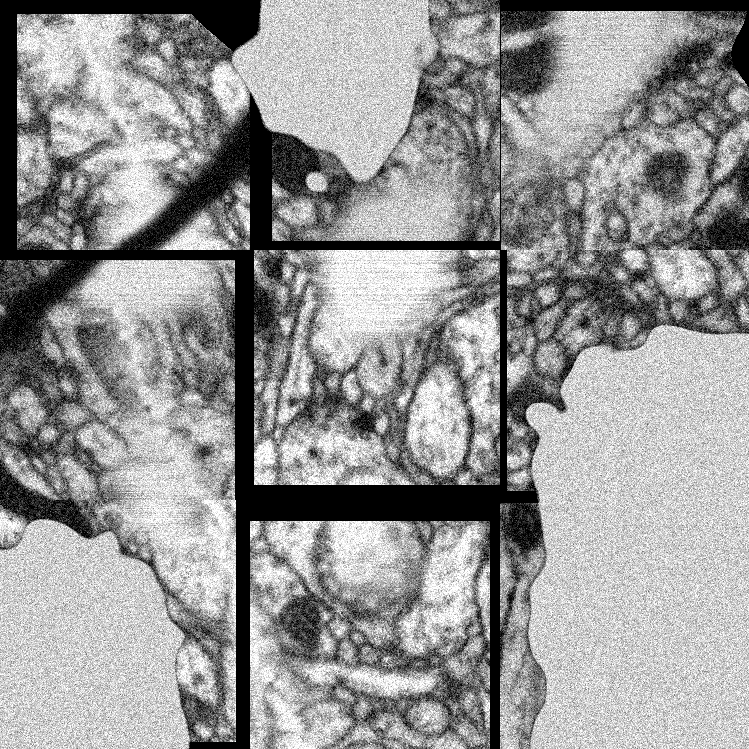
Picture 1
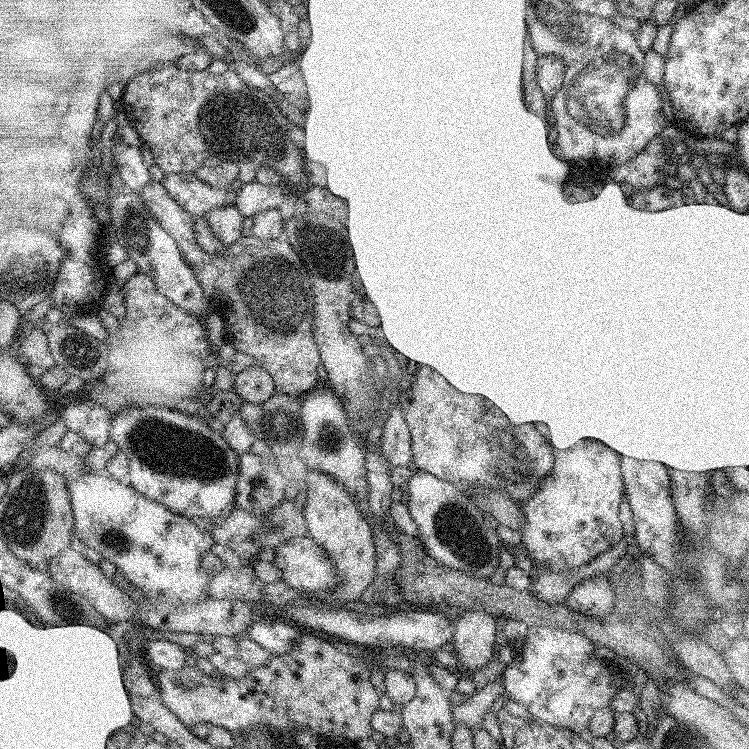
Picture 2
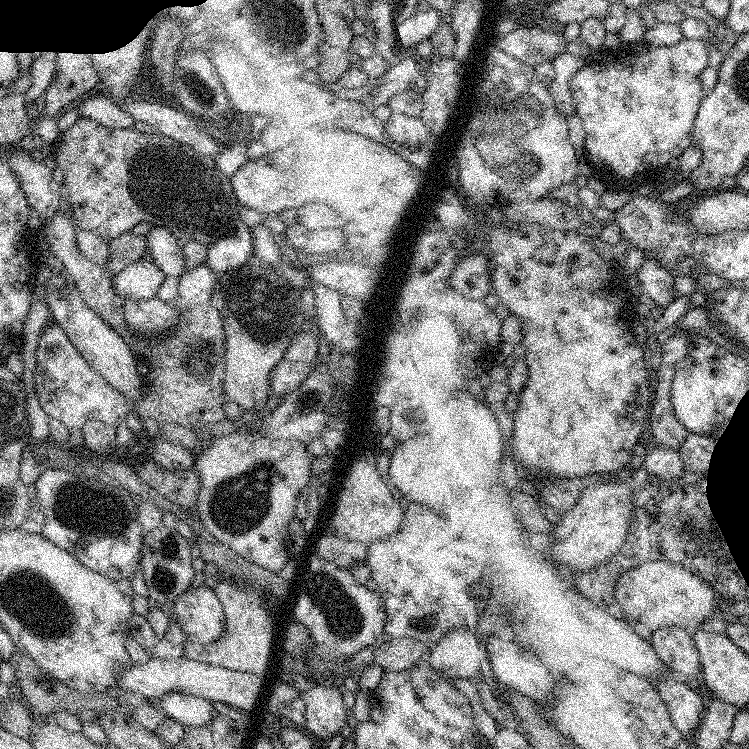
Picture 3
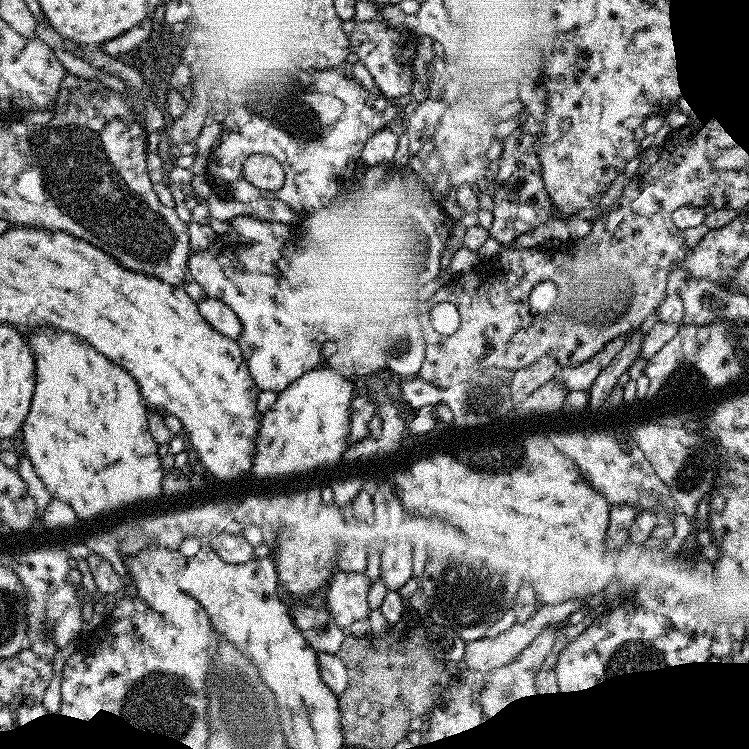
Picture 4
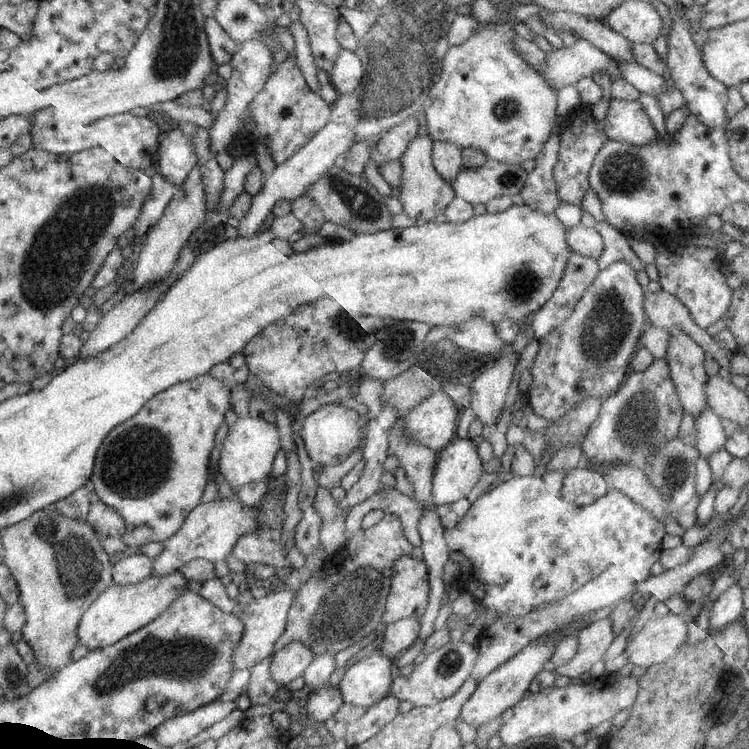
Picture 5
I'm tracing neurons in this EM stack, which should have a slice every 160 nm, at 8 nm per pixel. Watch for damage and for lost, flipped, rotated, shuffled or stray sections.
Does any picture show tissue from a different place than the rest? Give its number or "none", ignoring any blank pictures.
4

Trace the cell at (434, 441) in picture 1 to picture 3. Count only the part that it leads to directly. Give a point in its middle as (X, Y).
(423, 470)

